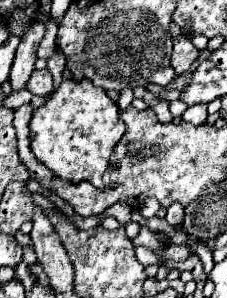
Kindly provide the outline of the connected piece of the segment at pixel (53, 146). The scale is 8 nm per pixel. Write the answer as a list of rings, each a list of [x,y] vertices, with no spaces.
[[[63,80],[61,86],[47,98],[41,108],[33,110],[29,122],[31,152],[43,162],[55,176],[73,184],[91,182],[103,190],[103,172],[109,166],[109,156],[121,136],[125,134],[125,122],[119,118],[117,104],[105,94],[103,88],[93,86],[91,80]]]

